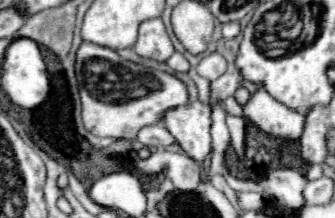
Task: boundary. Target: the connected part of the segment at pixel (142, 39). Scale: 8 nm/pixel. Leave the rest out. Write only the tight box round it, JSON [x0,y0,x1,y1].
[134,18,174,62]

